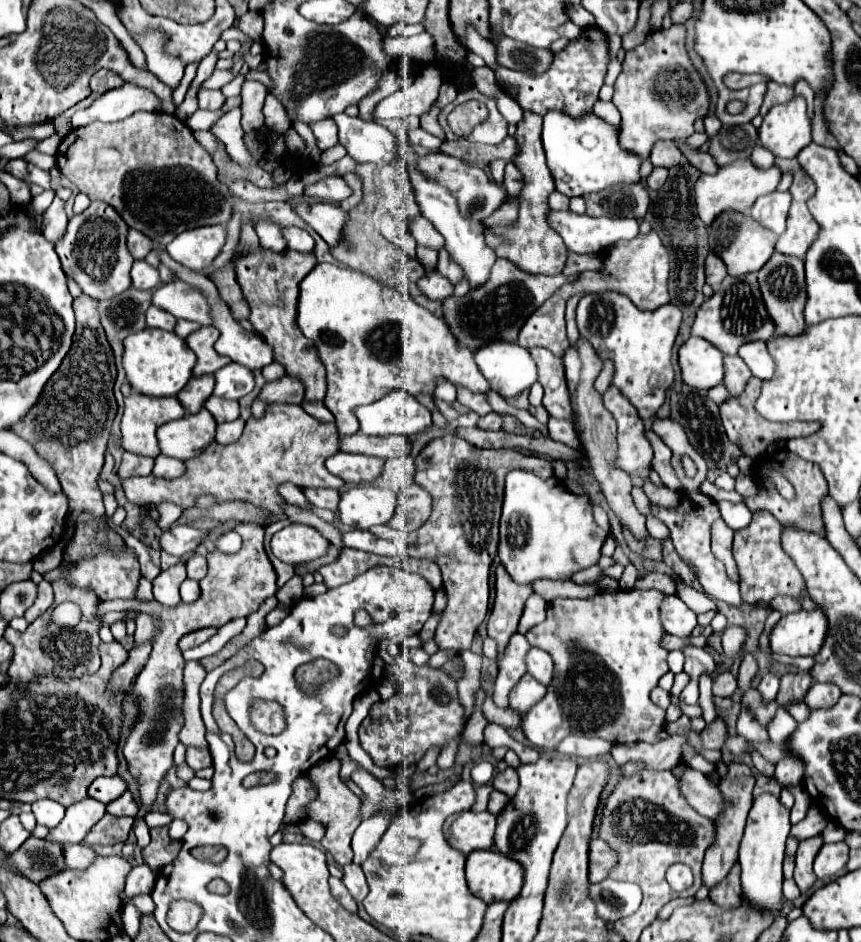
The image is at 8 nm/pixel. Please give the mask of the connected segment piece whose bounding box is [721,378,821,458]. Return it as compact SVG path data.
M751 378L751 382L747 384L745 392L737 398L729 398L727 402L721 404L721 420L725 426L725 432L729 436L731 442L735 442L737 446L741 446L741 450L745 454L749 454L751 458L761 458L767 452L767 446L777 440L777 438L795 438L795 436L809 436L813 432L819 430L819 422L787 422L787 424L779 424L779 422L771 422L765 420L757 410L755 410L755 402L759 398L759 390L761 390L761 380L759 378Z

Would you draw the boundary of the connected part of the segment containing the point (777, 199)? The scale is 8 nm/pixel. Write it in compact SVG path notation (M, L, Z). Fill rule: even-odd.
M771 192L767 196L757 198L757 202L751 206L751 216L765 228L773 230L775 234L783 234L789 206L791 206L789 192Z

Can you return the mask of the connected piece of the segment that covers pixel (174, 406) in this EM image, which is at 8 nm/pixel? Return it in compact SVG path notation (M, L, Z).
M133 392L131 396L125 398L125 412L123 412L123 420L121 420L121 434L123 434L123 448L127 452L135 452L141 456L159 456L159 440L155 436L157 428L183 418L185 416L185 408L181 406L181 402L175 396L167 396L167 398L155 398L155 396L145 396L139 392Z

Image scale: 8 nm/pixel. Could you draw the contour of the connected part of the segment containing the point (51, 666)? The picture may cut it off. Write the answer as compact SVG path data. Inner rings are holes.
M65 580L53 582L55 600L47 612L43 612L35 622L29 624L29 628L21 634L13 630L11 626L5 630L5 640L13 644L15 656L11 660L11 666L7 670L7 676L11 682L31 682L35 678L77 678L85 674L93 674L93 670L99 670L99 628L101 618L95 616L95 606L99 604L97 596L91 590L77 590L71 588ZM61 602L75 602L81 608L81 622L75 628L63 628L55 622L51 622L51 612Z

